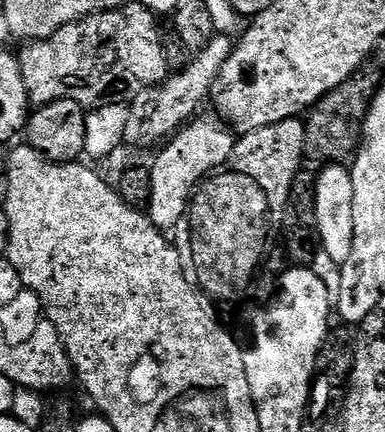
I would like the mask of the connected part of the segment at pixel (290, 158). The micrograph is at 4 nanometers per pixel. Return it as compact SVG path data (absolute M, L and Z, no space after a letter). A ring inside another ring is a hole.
M300 117L288 118L274 126L262 130L251 130L245 138L234 147L231 165L228 167L231 176L251 176L253 180L261 180L267 192L273 196L275 206L283 202L291 202L293 181L301 168L301 160L305 152L305 123Z

